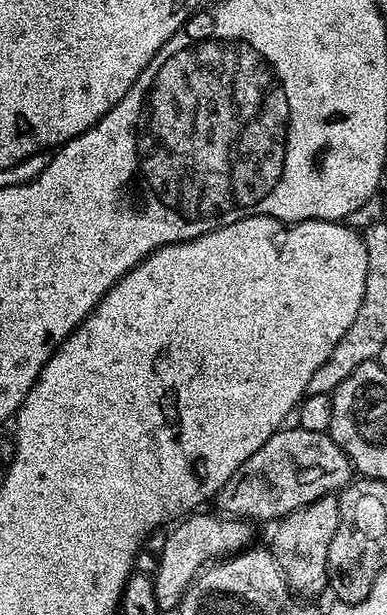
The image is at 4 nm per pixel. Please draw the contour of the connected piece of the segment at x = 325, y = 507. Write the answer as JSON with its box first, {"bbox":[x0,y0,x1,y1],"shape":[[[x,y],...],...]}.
{"bbox":[271,494,339,596],"shape":[[[328,494],[276,523],[271,549],[273,558],[279,564],[290,591],[297,596],[317,594],[325,590],[329,580],[328,549],[339,524],[339,502],[337,494]]]}

